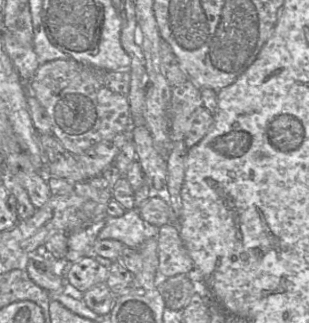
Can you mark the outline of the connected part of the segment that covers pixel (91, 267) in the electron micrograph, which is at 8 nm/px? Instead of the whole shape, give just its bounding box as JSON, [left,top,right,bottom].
[63,257,108,292]

